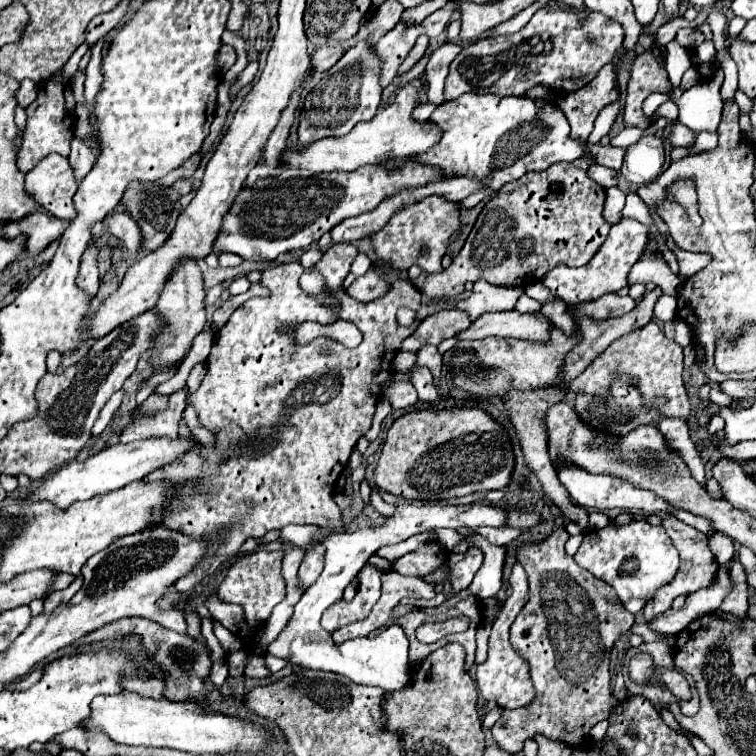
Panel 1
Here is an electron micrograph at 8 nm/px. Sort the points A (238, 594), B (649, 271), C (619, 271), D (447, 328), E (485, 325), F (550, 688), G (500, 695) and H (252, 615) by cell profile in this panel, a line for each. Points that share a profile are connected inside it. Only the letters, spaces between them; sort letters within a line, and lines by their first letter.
A H
B
C
D
E
F
G

